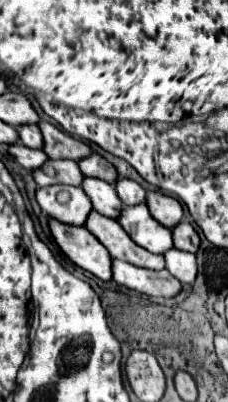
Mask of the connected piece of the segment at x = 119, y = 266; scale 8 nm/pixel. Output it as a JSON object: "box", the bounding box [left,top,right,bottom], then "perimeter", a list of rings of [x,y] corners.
{"box":[113,260,183,298],"perimeter":[[[113,260],[113,280],[129,290],[159,298],[173,298],[183,290],[181,282],[167,270],[155,272],[147,268],[135,268],[133,264],[121,260]]]}

